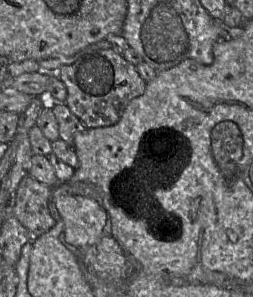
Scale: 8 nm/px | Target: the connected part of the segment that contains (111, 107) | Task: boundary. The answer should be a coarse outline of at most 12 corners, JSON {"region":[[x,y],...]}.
{"region":[[113,38],[58,69],[86,128],[116,124],[147,82]]}

